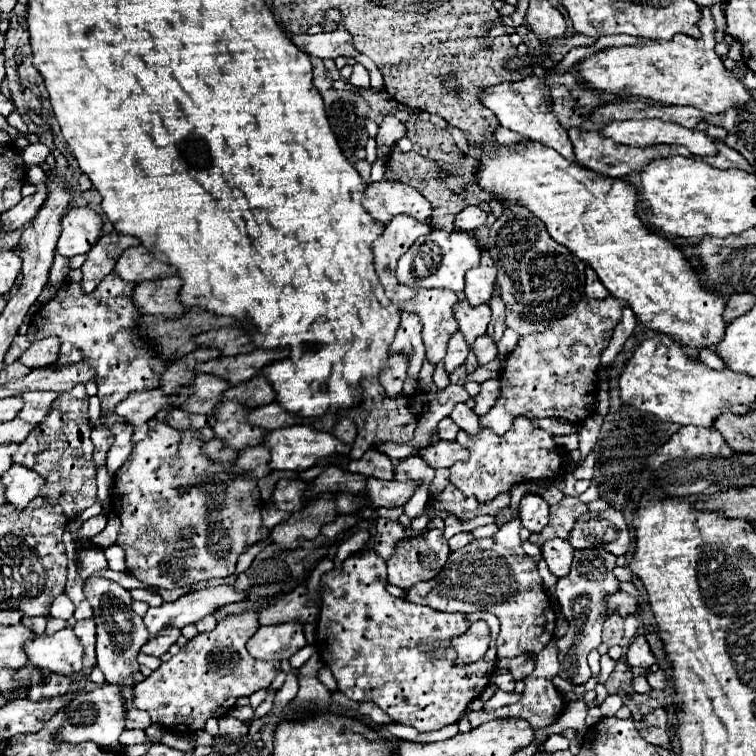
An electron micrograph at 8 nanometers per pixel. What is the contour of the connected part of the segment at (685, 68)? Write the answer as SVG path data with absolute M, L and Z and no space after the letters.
M710 8L700 9L702 17L698 22L701 32L700 39L692 39L686 35L674 35L670 41L656 39L652 43L644 45L634 45L634 47L610 47L604 49L592 57L586 57L580 61L580 75L584 81L588 81L594 89L610 91L610 93L630 93L638 97L648 97L654 101L660 101L664 105L690 105L696 107L704 113L722 113L734 105L744 105L750 103L754 97L750 91L744 87L744 83L738 79L738 75L730 69L724 67L724 61L720 55L714 51L714 21L710 15Z

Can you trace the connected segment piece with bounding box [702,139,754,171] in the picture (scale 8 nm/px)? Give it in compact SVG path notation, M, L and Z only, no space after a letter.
M714 139L716 141L716 155L712 157L702 157L706 163L712 163L718 169L742 169L742 171L754 171L750 167L750 163L734 149L730 149L724 141Z

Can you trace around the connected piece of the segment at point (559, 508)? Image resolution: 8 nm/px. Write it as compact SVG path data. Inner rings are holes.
M566 495L560 503L550 507L550 523L538 535L530 535L530 541L540 547L548 539L554 539L554 537L568 539L568 535L574 527L574 521L584 513L588 513L588 505L584 505L576 497Z

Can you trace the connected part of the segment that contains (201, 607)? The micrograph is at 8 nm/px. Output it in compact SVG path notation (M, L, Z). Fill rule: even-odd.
M232 585L206 587L200 591L192 591L174 603L162 603L160 607L150 607L148 613L144 615L144 623L150 633L150 639L154 639L166 627L182 629L184 625L196 623L202 617L210 615L214 607L222 607L226 603L242 599L246 599L246 593L236 593Z

